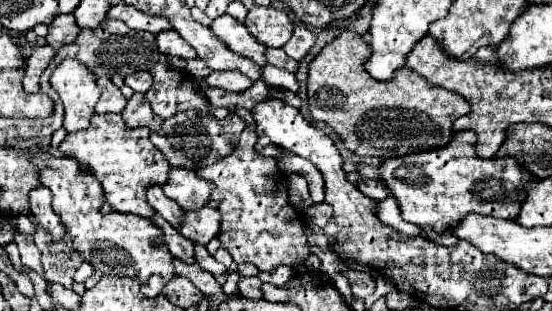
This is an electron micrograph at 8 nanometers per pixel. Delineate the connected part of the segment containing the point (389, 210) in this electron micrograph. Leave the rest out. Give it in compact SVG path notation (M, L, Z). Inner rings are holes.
M388 195L386 199L376 201L376 207L378 207L378 219L382 219L382 223L386 223L388 227L394 227L396 231L402 231L402 235L422 235L422 237L426 237L426 233L420 227L414 227L412 223L406 223L400 217L400 211L398 211L398 205L396 205L394 197Z

